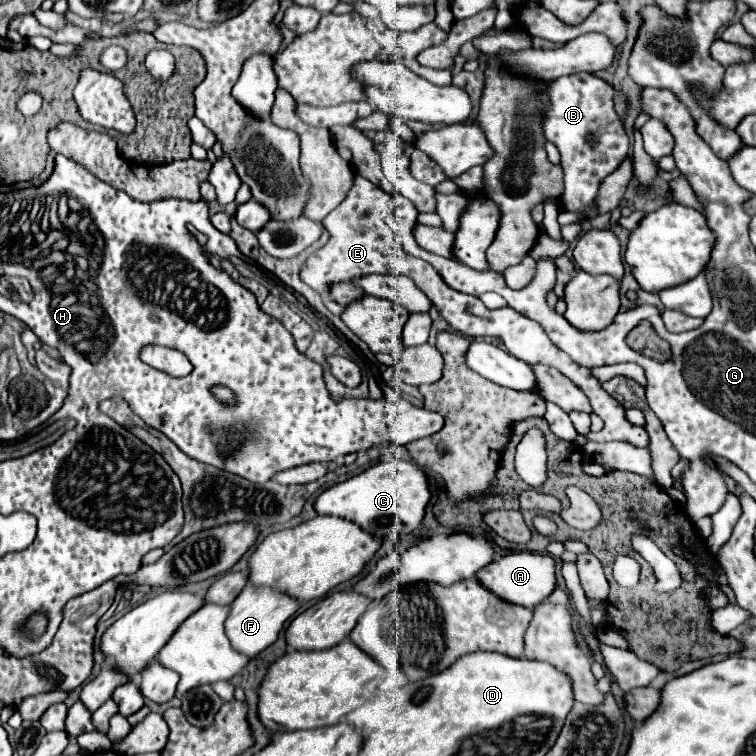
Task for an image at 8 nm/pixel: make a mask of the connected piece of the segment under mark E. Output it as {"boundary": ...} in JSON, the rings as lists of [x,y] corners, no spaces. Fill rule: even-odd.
{"boundary":[[[355,176],[353,188],[349,190],[347,198],[331,212],[325,216],[323,226],[329,232],[329,240],[325,246],[315,250],[301,266],[301,280],[311,286],[315,292],[319,294],[329,294],[331,284],[337,282],[351,282],[359,276],[369,276],[369,274],[401,274],[401,276],[409,276],[425,294],[427,298],[433,302],[433,306],[437,306],[439,314],[447,320],[447,324],[463,334],[463,336],[493,336],[499,338],[507,352],[527,364],[545,364],[545,366],[553,366],[557,368],[561,374],[565,374],[569,380],[573,380],[591,400],[593,412],[605,422],[603,430],[597,434],[587,434],[587,438],[591,442],[611,442],[611,440],[623,440],[623,442],[631,442],[637,446],[649,446],[649,436],[645,432],[645,428],[641,426],[633,426],[625,420],[625,410],[623,406],[611,398],[611,394],[607,394],[601,388],[601,382],[591,374],[589,368],[575,364],[565,352],[559,352],[559,348],[555,348],[551,344],[551,340],[547,338],[547,334],[543,332],[543,328],[527,318],[521,316],[519,312],[515,312],[513,308],[499,308],[499,310],[487,310],[483,306],[483,302],[477,296],[469,296],[463,292],[457,292],[453,288],[449,288],[443,278],[435,272],[435,268],[419,258],[409,256],[403,246],[399,244],[399,240],[393,236],[393,232],[389,230],[389,226],[383,220],[381,210],[385,208],[385,204],[389,202],[389,194],[385,194],[381,188],[377,188],[375,184],[371,184],[367,178],[363,176]]]}

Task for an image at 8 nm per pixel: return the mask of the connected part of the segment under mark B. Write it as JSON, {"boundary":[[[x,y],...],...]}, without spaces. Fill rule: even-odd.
{"boundary":[[[571,74],[553,80],[549,90],[551,106],[543,120],[543,128],[547,140],[561,150],[561,168],[565,174],[561,206],[563,210],[591,220],[599,214],[595,200],[601,182],[619,168],[629,152],[629,138],[613,108],[613,86],[593,74]],[[591,134],[595,138],[593,146],[587,140]]]}

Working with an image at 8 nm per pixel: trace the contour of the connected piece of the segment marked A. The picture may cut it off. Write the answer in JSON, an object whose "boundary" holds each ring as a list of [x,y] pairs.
{"boundary":[[[513,552],[507,556],[501,556],[493,560],[493,564],[481,568],[477,572],[477,578],[499,598],[525,606],[535,608],[543,600],[549,598],[549,594],[555,590],[555,560],[549,554],[533,554],[533,552]]]}

